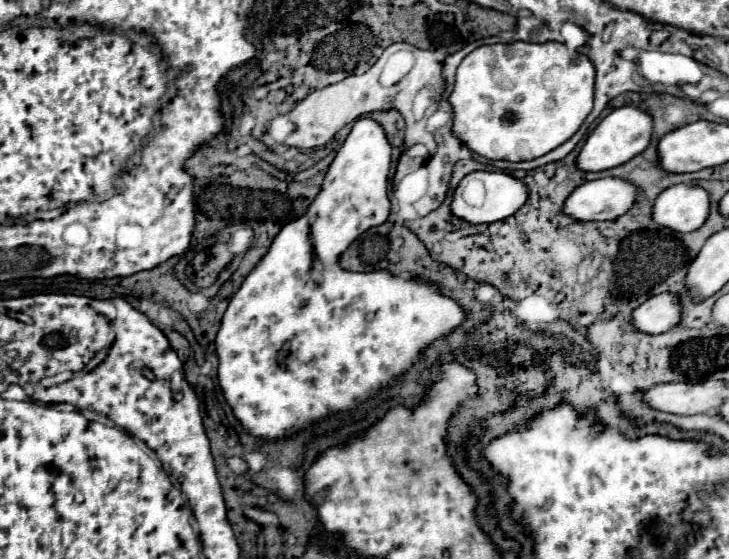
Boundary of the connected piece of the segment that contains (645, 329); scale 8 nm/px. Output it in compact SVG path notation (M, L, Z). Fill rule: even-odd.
M656 295L646 299L632 311L632 327L644 335L660 335L680 321L678 301L672 295Z

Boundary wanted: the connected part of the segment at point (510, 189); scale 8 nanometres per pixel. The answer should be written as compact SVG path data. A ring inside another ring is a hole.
M474 171L466 175L456 187L450 209L454 217L460 217L472 225L494 223L494 221L502 221L514 215L524 205L526 197L528 197L528 189L520 179L502 171Z

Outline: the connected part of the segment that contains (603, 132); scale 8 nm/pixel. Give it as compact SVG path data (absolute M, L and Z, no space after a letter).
M636 107L614 109L588 135L586 143L582 145L582 149L580 149L578 157L576 157L576 167L584 169L584 171L604 171L604 169L618 167L618 165L630 161L632 157L640 155L648 147L650 133L652 133L652 119L650 119L650 115L642 113Z

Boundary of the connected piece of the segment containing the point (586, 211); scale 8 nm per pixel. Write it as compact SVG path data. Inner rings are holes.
M596 179L576 187L564 201L564 215L576 221L606 221L624 215L636 199L636 187L624 179Z

